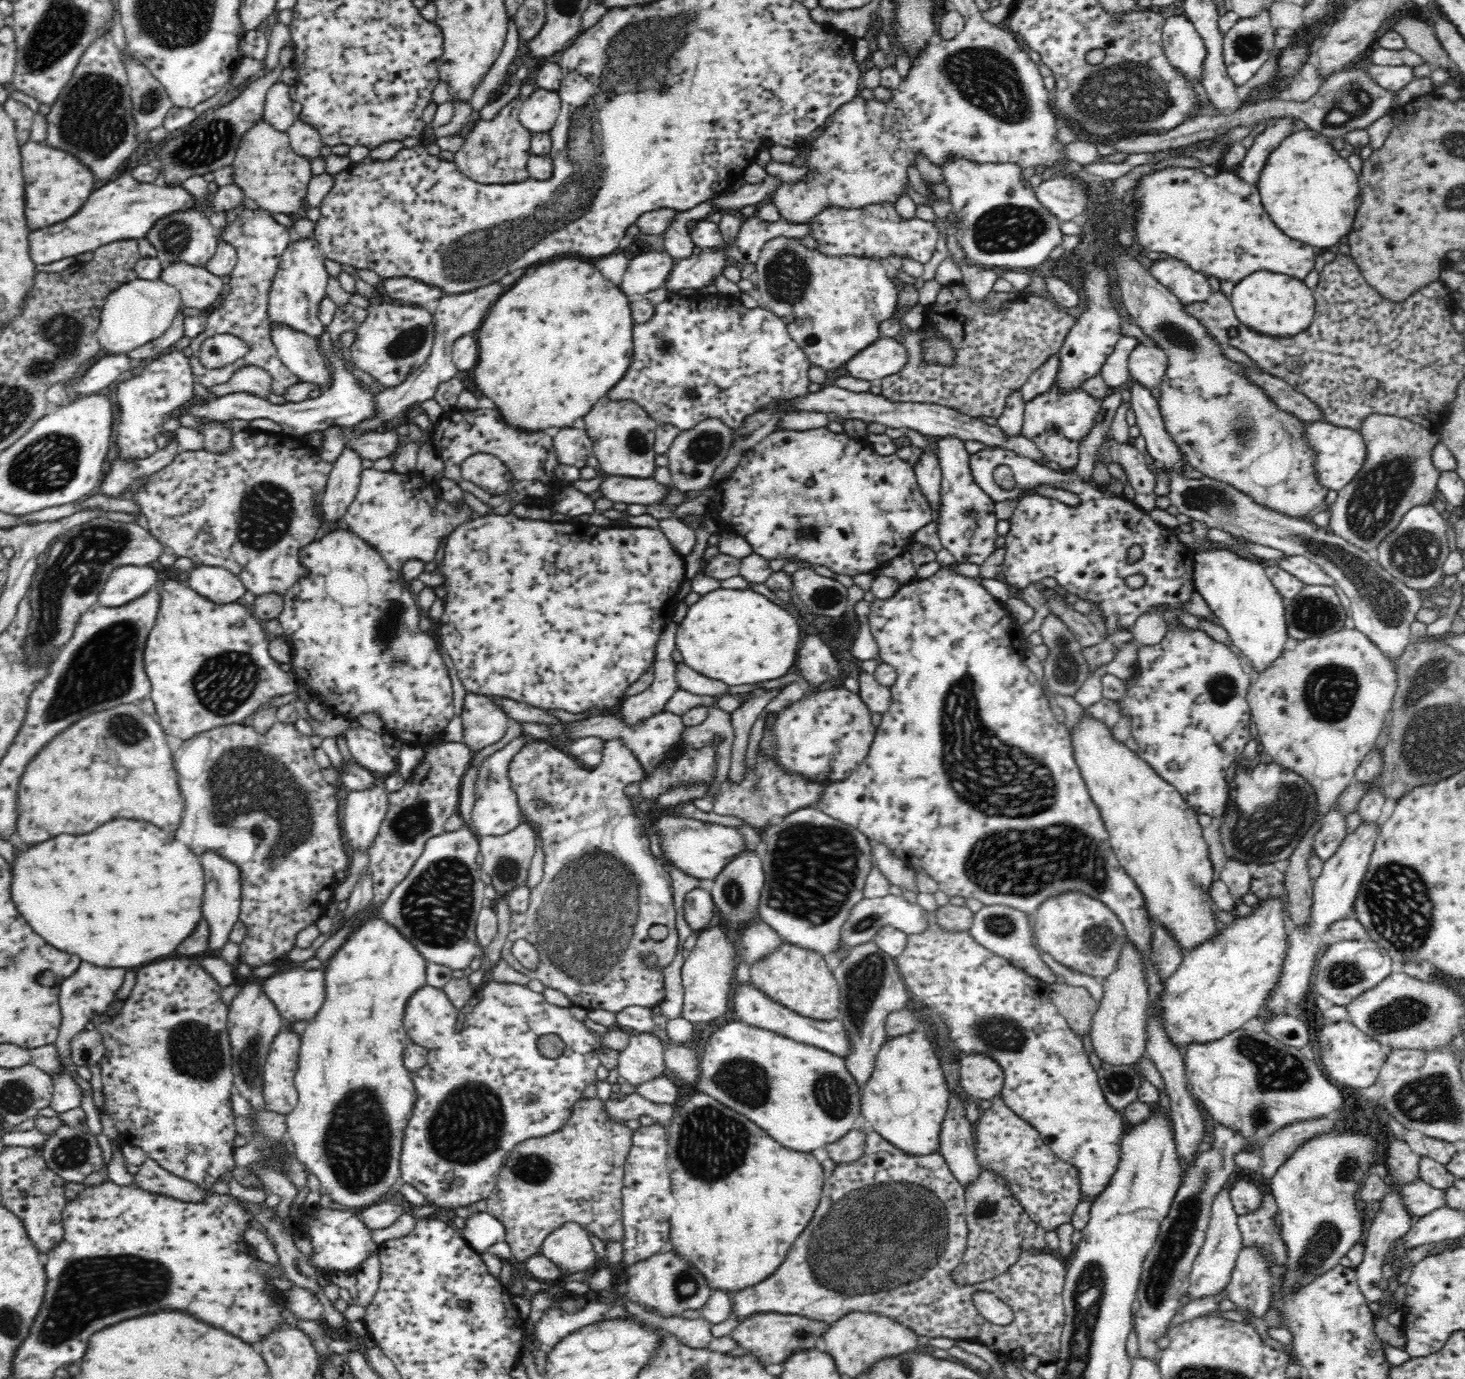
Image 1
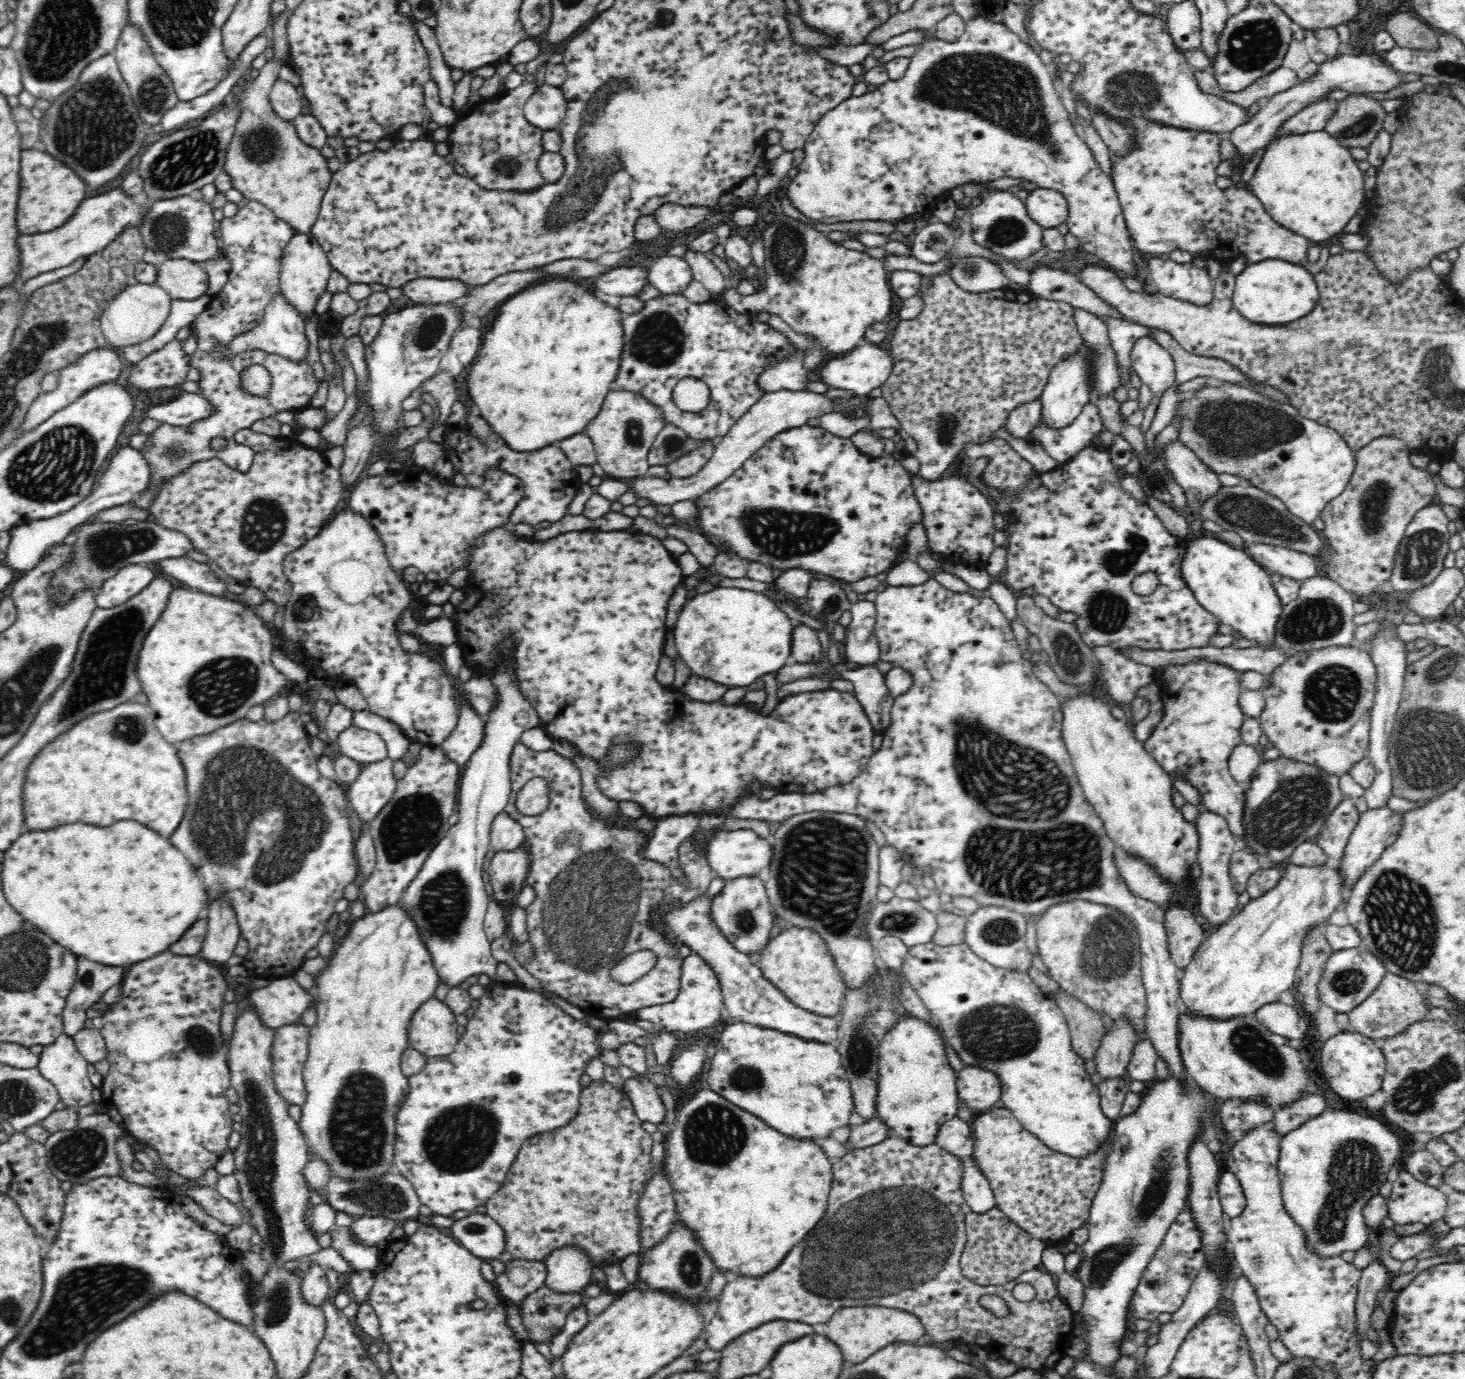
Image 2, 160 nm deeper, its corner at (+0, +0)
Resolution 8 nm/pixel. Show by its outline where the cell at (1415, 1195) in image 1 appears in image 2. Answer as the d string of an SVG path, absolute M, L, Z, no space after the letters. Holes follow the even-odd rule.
M1408 1171L1400 1172L1394 1180L1387 1199L1387 1215L1396 1225L1422 1223L1430 1226L1444 1218L1446 1210L1444 1189L1423 1184Z

